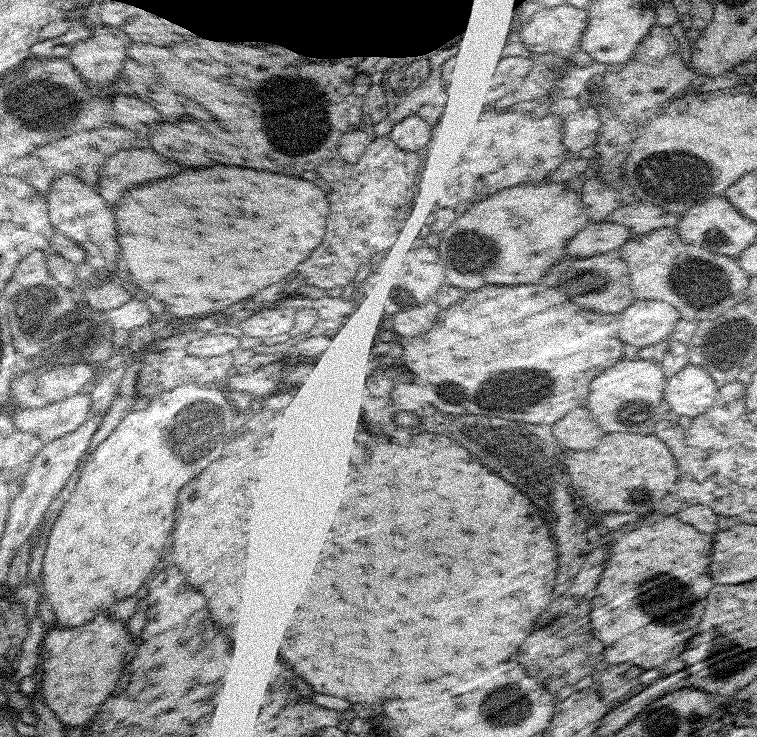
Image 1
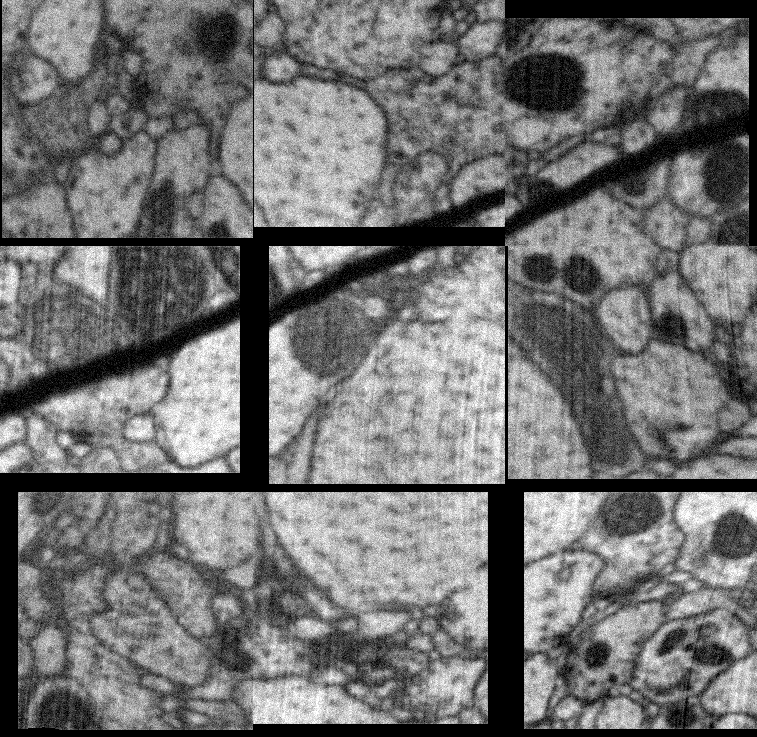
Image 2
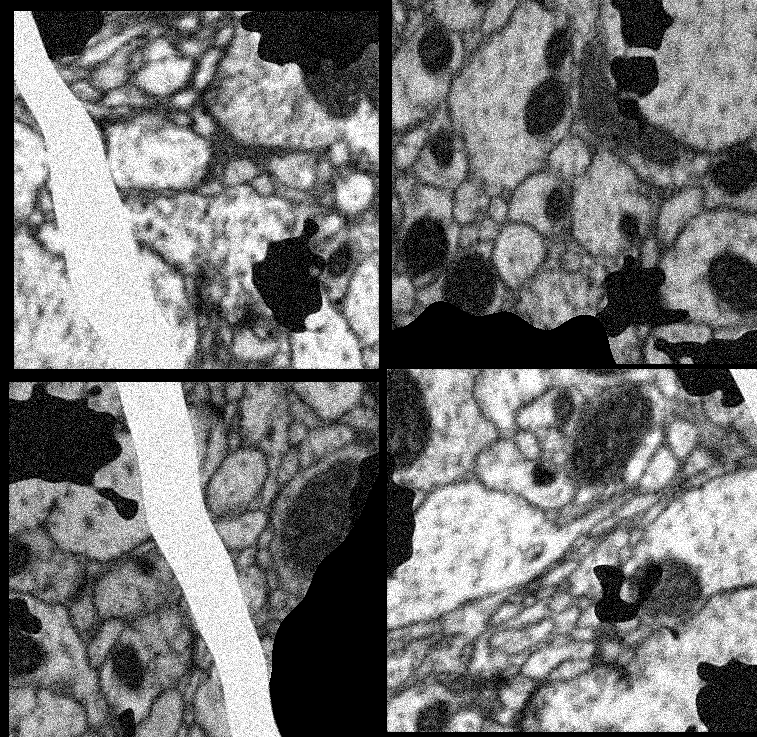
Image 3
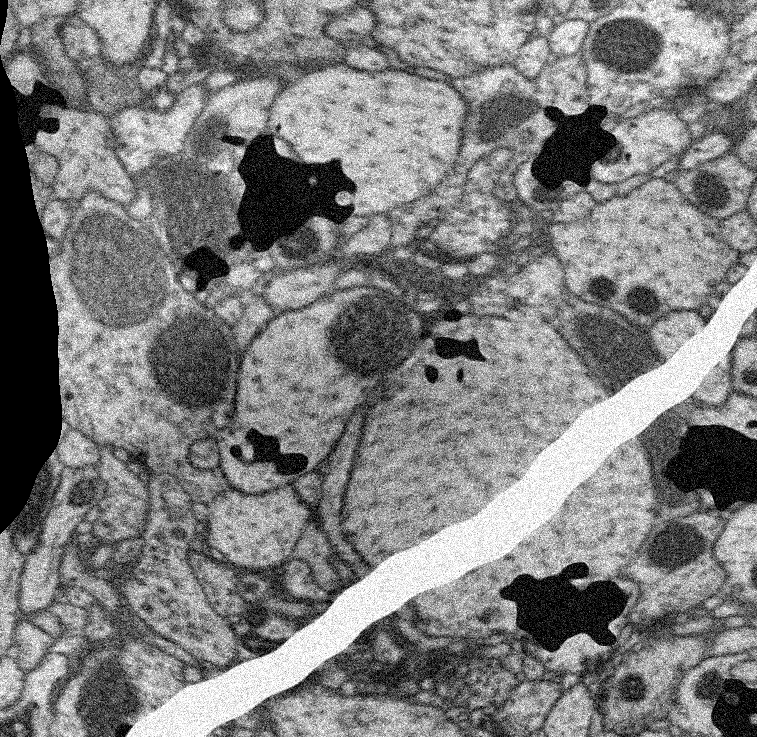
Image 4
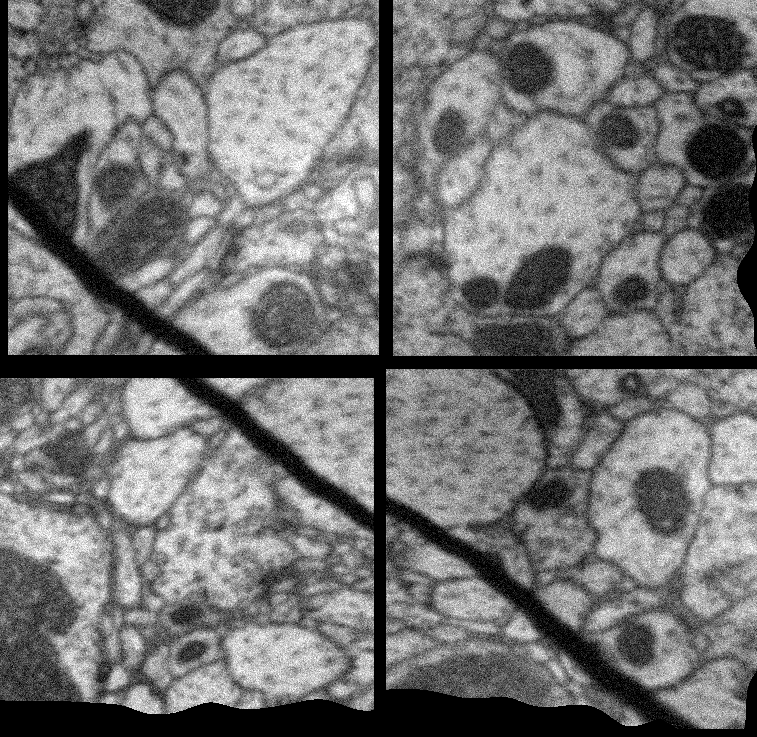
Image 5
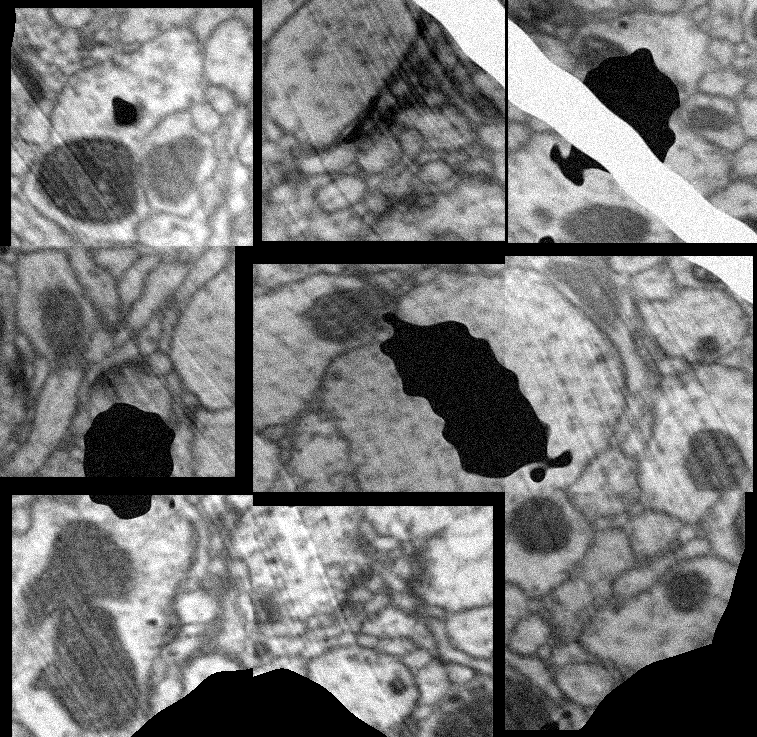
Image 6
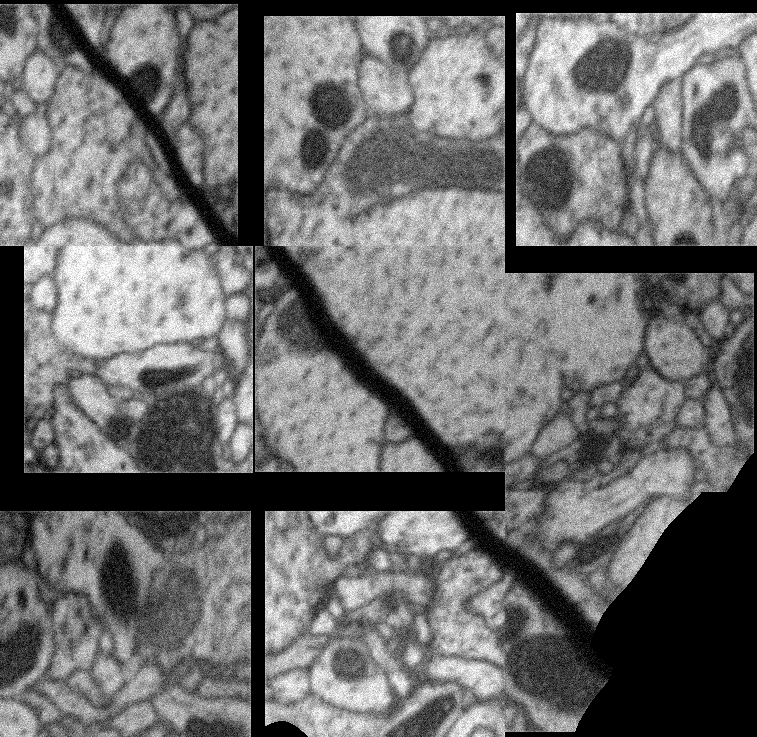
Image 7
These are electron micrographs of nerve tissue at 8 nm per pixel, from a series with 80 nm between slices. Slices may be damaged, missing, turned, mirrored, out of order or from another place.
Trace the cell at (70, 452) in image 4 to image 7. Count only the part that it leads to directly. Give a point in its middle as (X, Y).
(295, 686)

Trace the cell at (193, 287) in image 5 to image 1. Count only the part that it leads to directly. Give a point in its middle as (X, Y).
(45, 477)

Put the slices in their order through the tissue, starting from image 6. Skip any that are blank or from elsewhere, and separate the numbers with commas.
6, 1, 5, 3, 7, 2, 4

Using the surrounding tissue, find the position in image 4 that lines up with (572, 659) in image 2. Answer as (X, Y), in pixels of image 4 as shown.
(607, 688)

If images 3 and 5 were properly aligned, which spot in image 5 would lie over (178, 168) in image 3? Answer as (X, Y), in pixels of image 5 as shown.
(156, 492)

